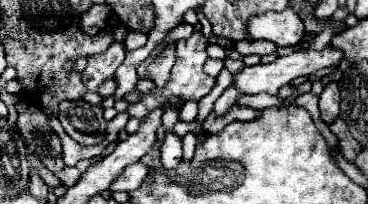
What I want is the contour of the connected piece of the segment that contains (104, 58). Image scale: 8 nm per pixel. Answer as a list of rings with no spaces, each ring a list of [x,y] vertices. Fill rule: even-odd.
[[[112,42],[112,46],[110,46],[104,54],[96,54],[96,56],[90,56],[90,58],[88,58],[88,66],[86,66],[84,72],[82,72],[82,82],[84,82],[84,86],[86,86],[88,90],[96,92],[98,86],[100,86],[106,78],[112,78],[112,76],[114,76],[116,68],[118,68],[122,62],[124,62],[124,46],[122,46],[120,42]]]

